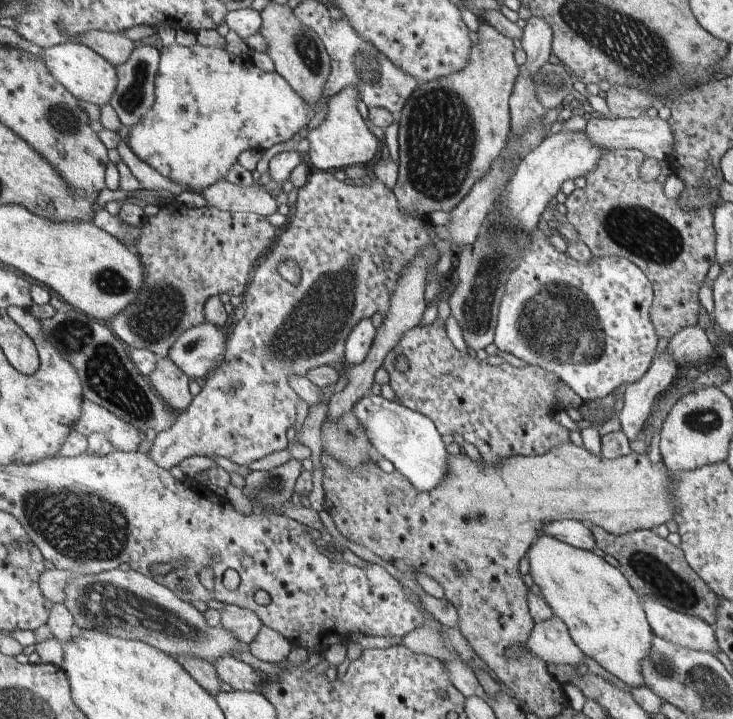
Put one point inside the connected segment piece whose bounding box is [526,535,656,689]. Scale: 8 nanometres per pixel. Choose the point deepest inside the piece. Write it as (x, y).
(602, 612)

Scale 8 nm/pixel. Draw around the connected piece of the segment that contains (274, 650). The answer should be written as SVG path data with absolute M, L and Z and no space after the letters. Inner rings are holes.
M262 626L254 641L247 647L247 651L264 662L272 664L282 663L291 650L290 642L272 628Z

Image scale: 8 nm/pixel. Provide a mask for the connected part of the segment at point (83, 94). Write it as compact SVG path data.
M64 42L43 50L40 56L48 71L60 82L75 98L90 102L102 107L112 101L119 85L119 74L115 67L104 59L102 55L92 51L90 47L79 42Z

